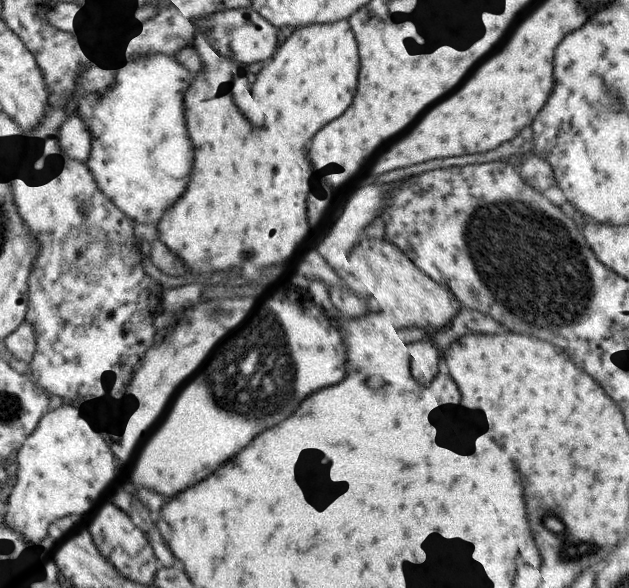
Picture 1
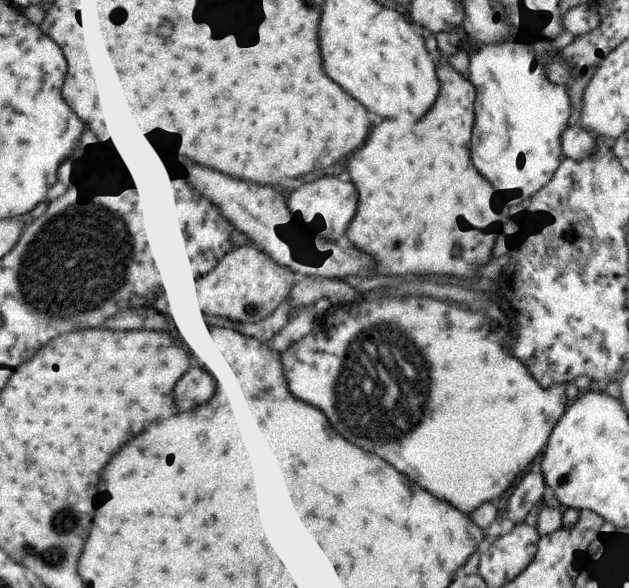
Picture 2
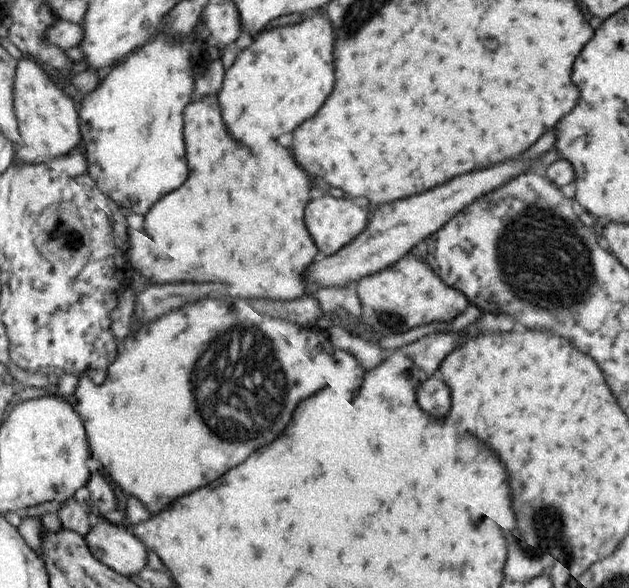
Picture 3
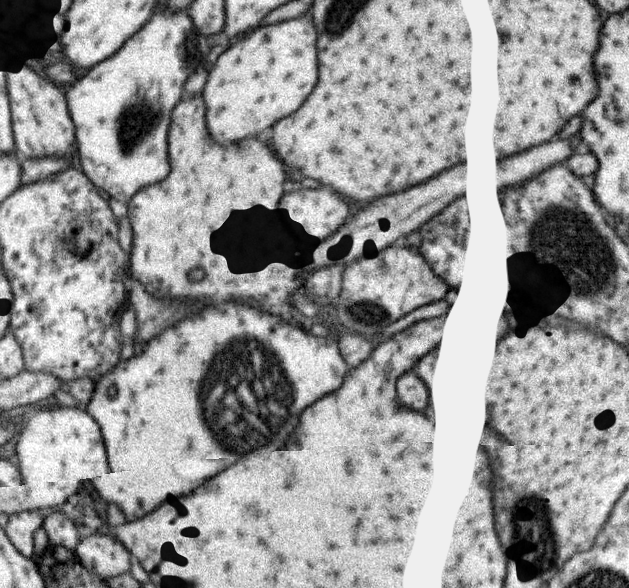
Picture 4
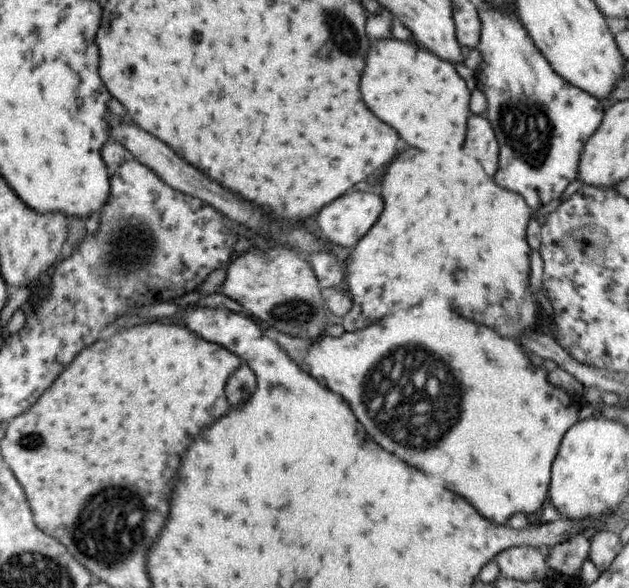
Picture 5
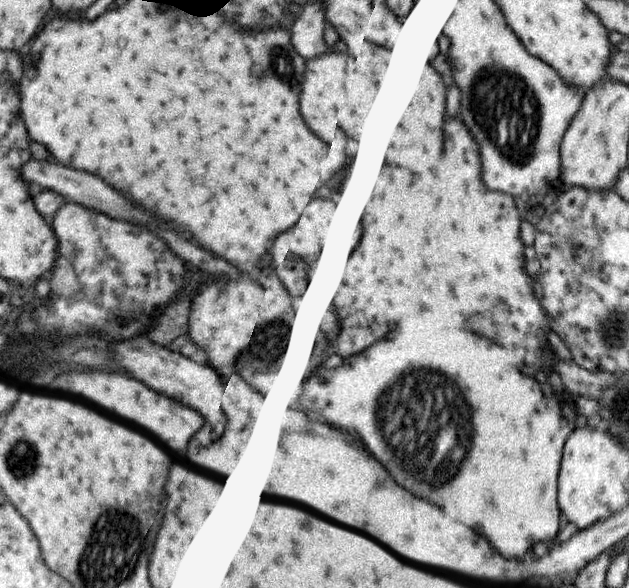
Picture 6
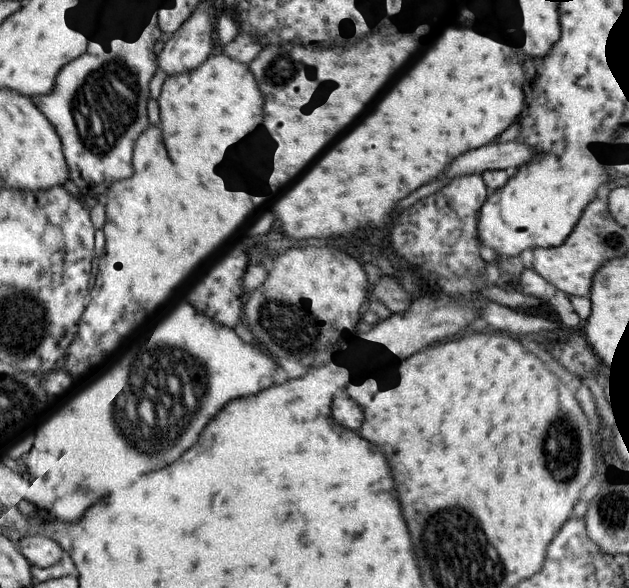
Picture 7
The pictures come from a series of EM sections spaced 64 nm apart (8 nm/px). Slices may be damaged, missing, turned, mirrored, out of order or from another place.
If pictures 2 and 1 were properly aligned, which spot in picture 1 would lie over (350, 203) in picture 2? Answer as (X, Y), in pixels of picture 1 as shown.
(311, 214)

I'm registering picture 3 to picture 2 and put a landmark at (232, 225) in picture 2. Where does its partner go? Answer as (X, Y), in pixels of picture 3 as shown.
(421, 238)

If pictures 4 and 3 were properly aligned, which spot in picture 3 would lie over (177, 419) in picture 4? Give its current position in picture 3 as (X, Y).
(164, 412)

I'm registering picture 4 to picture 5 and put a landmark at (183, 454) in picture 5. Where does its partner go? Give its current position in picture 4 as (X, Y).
(482, 460)

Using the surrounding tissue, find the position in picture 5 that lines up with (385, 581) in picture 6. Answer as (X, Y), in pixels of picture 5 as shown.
(356, 557)

